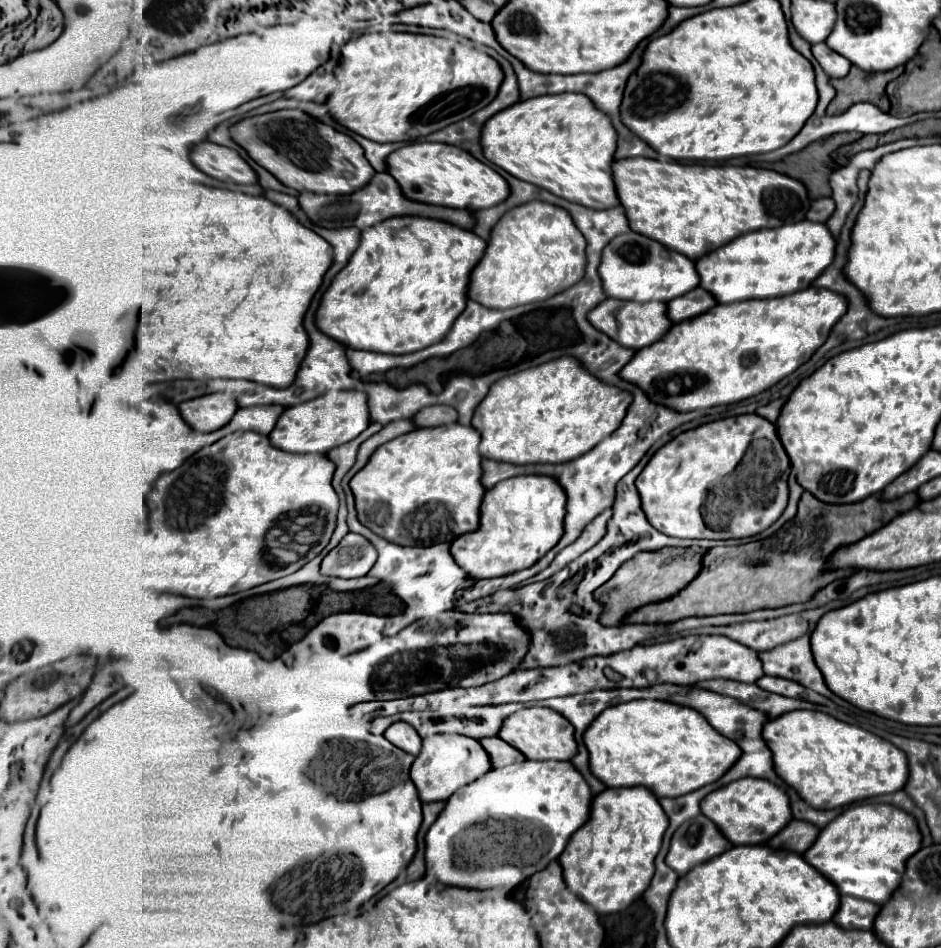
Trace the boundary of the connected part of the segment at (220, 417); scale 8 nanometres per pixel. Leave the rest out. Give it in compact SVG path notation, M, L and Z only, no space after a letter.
M224 391L184 401L178 405L178 409L192 429L198 429L200 433L212 433L234 417L238 405L234 401L234 395Z

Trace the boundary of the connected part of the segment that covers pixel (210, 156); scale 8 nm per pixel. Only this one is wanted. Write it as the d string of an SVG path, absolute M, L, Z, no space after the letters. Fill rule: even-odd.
M210 141L194 145L190 153L192 163L206 175L226 183L256 183L254 169L230 147L222 147Z

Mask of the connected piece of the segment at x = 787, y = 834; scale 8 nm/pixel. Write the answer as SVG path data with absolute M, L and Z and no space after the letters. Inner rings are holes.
M792 819L778 835L774 835L768 845L774 849L788 849L794 853L804 853L818 839L820 829L808 821Z

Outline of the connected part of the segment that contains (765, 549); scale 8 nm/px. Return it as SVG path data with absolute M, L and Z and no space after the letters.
M804 491L800 497L800 503L798 503L798 513L796 513L794 521L788 523L784 539L772 537L768 541L760 541L758 547L756 547L756 543L748 543L748 545L736 545L736 547L712 547L712 549L708 549L702 555L702 573L698 575L698 579L690 581L690 585L686 585L686 589L672 595L670 599L664 599L658 603L648 603L648 605L636 609L634 613L628 613L622 619L622 623L624 625L628 625L628 623L674 623L674 621L680 621L684 617L748 613L748 611L758 611L758 609L786 607L790 603L806 603L806 601L810 601L810 597L814 597L814 593L818 593L818 589L822 589L830 581L836 581L838 577L850 577L850 571L826 571L826 573L822 573L826 557L830 553L834 553L840 545L854 543L860 537L874 533L874 529L884 527L896 515L900 515L916 505L918 505L916 493L902 495L900 499L894 499L894 501L880 501L880 495L872 495L860 503L854 503L854 505L826 505L822 501L816 501L816 497L812 497L808 491Z

